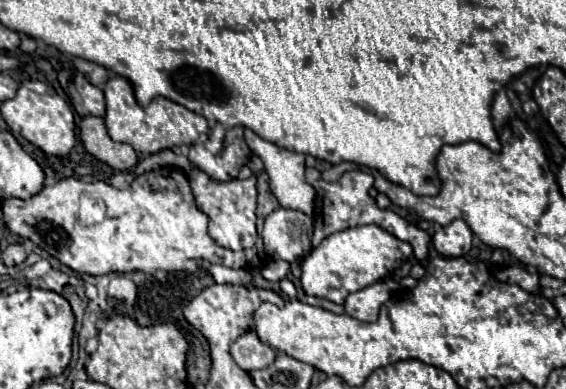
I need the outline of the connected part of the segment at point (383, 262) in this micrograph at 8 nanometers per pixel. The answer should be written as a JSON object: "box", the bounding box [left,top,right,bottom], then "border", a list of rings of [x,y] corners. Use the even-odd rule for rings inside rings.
{"box":[300,226,412,302],"border":[[[356,226],[336,232],[324,238],[318,248],[312,248],[312,252],[302,260],[300,282],[304,292],[310,296],[320,296],[332,302],[344,302],[348,294],[358,292],[392,274],[410,256],[412,246],[388,234],[386,230],[380,230],[380,226]]]}

